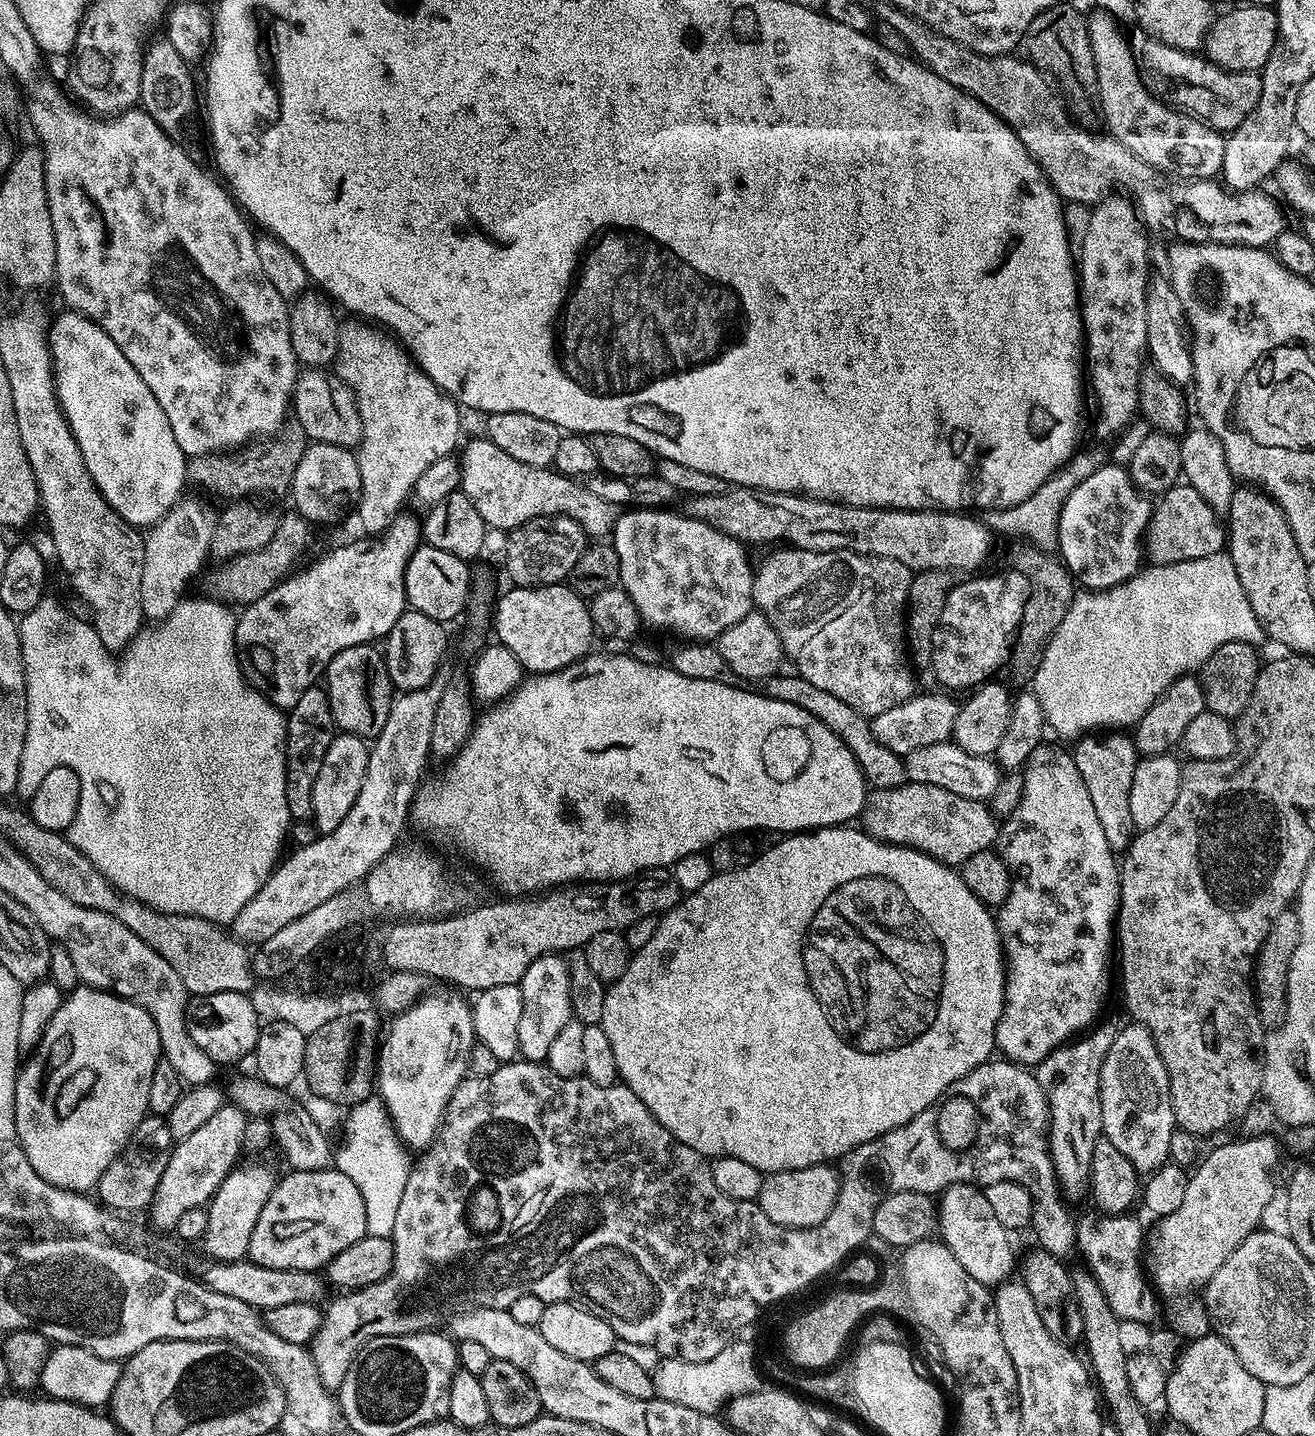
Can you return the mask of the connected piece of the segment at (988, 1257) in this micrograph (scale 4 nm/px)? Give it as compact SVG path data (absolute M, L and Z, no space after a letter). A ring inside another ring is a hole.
M949 1184L938 1200L938 1236L958 1258L962 1270L974 1282L992 1290L1005 1283L1012 1272L1012 1240L1009 1229L994 1218L990 1202L974 1184ZM940 1232L940 1233L939 1233Z

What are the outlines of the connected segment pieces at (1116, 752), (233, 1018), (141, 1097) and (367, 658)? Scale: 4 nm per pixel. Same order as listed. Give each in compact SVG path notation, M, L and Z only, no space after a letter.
M1088 734L1077 739L1076 748L1073 747L1071 753L1078 766L1078 774L1082 774L1082 782L1086 782L1086 790L1090 790L1090 800L1094 802L1094 810L1098 810L1098 822L1102 822L1102 830L1106 834L1108 844L1113 850L1124 850L1134 835L1128 795L1138 753L1135 739L1131 735L1104 735L1108 734Z
M215 992L197 999L186 1013L188 1034L196 1048L201 1048L212 1059L213 1065L232 1064L236 1056L251 1057L260 1024L252 1013L251 1002L244 992Z
M87 986L79 987L73 990L72 997L68 996L63 1001L62 1006L53 1014L52 1022L46 1029L47 1039L49 1041L52 1039L52 1049L48 1052L48 1073L44 1076L44 1089L40 1093L32 1092L31 1074L24 1071L19 1073L16 1081L16 1136L19 1147L23 1148L30 1166L34 1166L34 1170L44 1181L53 1184L56 1188L64 1188L67 1192L84 1194L95 1189L96 1183L102 1178L102 1174L128 1147L130 1141L135 1137L132 1135L135 1134L136 1127L143 1122L144 1116L146 1117L150 1086L158 1071L156 1063L161 1063L162 1060L162 1049L154 1018L142 1006L138 1006L130 1000L124 1000L107 990Z
M371 643L350 646L333 656L326 664L326 670L328 670L326 691L328 693L328 701L332 707L332 717L336 719L337 729L355 732L365 738L379 736L381 730L386 726L389 714L392 712L394 699L392 680L388 676L388 663L384 661L383 651L379 647L376 649L376 646Z

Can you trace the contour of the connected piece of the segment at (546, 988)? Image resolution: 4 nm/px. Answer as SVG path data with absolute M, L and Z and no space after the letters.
M563 955L539 956L526 970L519 983L522 994L522 1018L518 1021L517 1049L523 1059L533 1062L547 1061L550 1042L558 1030L569 1020L570 988L568 986L568 961Z

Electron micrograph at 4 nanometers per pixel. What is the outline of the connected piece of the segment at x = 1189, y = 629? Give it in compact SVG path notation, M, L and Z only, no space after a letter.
M1215 552L1215 553L1214 553L1214 554L1210 554L1210 555L1209 555L1209 556L1207 556L1207 557L1206 557L1206 558L1200 558L1200 557L1194 557L1194 558L1192 558L1192 559L1183 559L1183 560L1176 560L1176 561L1174 561L1174 562L1173 562L1173 564L1157 564L1157 565L1155 565L1155 566L1148 566L1148 567L1145 567L1145 568L1144 568L1144 569L1143 569L1143 570L1141 570L1141 571L1139 571L1139 572L1137 572L1137 573L1136 573L1136 575L1135 575L1135 576L1131 576L1131 578L1130 578L1130 579L1129 579L1129 580L1127 580L1127 581L1126 581L1126 582L1122 582L1122 583L1121 583L1121 584L1119 584L1119 585L1118 585L1118 586L1114 586L1114 587L1113 587L1113 588L1106 588L1106 589L1103 589L1103 590L1080 590L1080 591L1077 591L1077 592L1076 592L1076 593L1075 593L1075 595L1073 595L1073 598L1072 598L1072 605L1071 605L1071 606L1069 606L1069 608L1068 608L1068 613L1067 613L1067 614L1065 614L1065 616L1064 616L1064 617L1063 617L1063 618L1062 618L1062 622L1061 622L1061 623L1060 623L1060 625L1059 625L1059 626L1058 626L1058 627L1056 627L1056 633L1055 633L1055 634L1054 634L1054 635L1053 635L1053 636L1051 636L1051 638L1050 638L1050 639L1049 639L1049 640L1048 640L1048 643L1047 643L1047 644L1045 644L1045 645L1044 645L1044 647L1043 647L1043 649L1042 649L1042 655L1041 655L1041 657L1040 657L1040 659L1039 659L1039 661L1038 661L1038 663L1037 663L1037 664L1036 664L1036 665L1035 665L1035 668L1034 668L1034 673L1035 673L1035 672L1036 672L1036 685L1034 685L1034 690L1035 690L1035 692L1036 692L1036 694L1038 694L1038 696L1039 696L1039 699L1040 699L1040 704L1041 704L1041 706L1042 706L1042 708L1043 708L1043 710L1044 710L1044 718L1045 718L1045 721L1046 721L1046 724L1047 724L1047 727L1048 727L1048 728L1049 728L1049 729L1051 729L1051 731L1052 731L1052 728L1053 728L1053 730L1054 730L1054 731L1056 731L1056 732L1061 732L1061 734L1062 734L1062 735L1064 735L1064 736L1072 736L1072 737L1071 737L1071 738L1076 738L1076 737L1079 737L1079 736L1080 736L1080 735L1081 735L1081 734L1088 734L1088 733L1091 733L1091 732L1092 732L1092 731L1093 731L1093 730L1104 730L1104 729L1107 729L1107 728L1104 728L1104 727L1106 727L1106 726L1107 726L1107 724L1118 724L1118 723L1120 723L1120 722L1124 722L1124 721L1126 721L1126 720L1132 720L1132 719L1133 719L1133 720L1132 720L1132 721L1135 721L1135 720L1136 720L1136 719L1137 719L1137 718L1139 718L1139 717L1141 717L1141 716L1143 716L1143 714L1144 714L1144 709L1145 709L1145 708L1149 708L1149 706L1151 706L1151 704L1152 704L1152 703L1153 703L1153 702L1154 702L1154 701L1155 701L1155 700L1157 700L1157 699L1158 699L1158 698L1159 698L1159 696L1161 696L1161 694L1162 694L1162 693L1163 693L1163 692L1164 692L1164 691L1165 691L1165 690L1166 690L1166 689L1168 689L1168 688L1169 688L1169 687L1170 687L1170 685L1171 685L1171 684L1172 684L1172 682L1173 682L1173 680L1175 680L1175 679L1176 679L1176 677L1178 677L1178 676L1180 676L1180 675L1183 675L1183 674L1184 674L1184 673L1187 673L1187 672L1188 672L1188 671L1189 671L1189 670L1192 670L1192 667L1194 667L1194 668L1193 668L1193 669L1195 669L1195 668L1196 668L1196 667L1197 667L1197 666L1200 666L1200 665L1203 665L1203 663L1204 663L1204 661L1206 661L1206 660L1208 660L1208 659L1209 659L1209 658L1210 658L1210 654L1214 654L1214 650L1215 650L1215 649L1216 649L1216 646L1217 646L1217 643L1218 643L1218 640L1217 640L1217 637L1216 637L1216 638L1214 638L1214 637L1212 637L1212 636L1208 636L1208 632L1207 632L1207 630L1206 630L1206 629L1204 629L1204 627L1206 627L1206 626L1207 626L1207 624L1220 624L1220 637L1218 637L1218 640L1219 640L1219 643L1222 643L1222 644L1225 644L1225 643L1226 643L1226 642L1230 642L1230 641L1231 641L1231 640L1247 640L1247 641L1248 641L1248 643L1249 643L1249 644L1251 644L1251 645L1253 645L1253 646L1260 646L1260 643L1262 643L1262 642L1263 642L1263 640L1266 640L1266 633L1265 633L1265 631L1264 631L1264 627L1263 627L1263 626L1262 626L1262 625L1261 625L1261 624L1260 624L1260 623L1259 623L1259 622L1258 622L1258 618L1257 618L1257 615L1256 615L1256 614L1254 614L1254 610L1253 610L1253 606L1252 606L1252 605L1250 605L1250 600L1249 600L1249 598L1248 598L1248 597L1246 597L1246 592L1245 592L1245 591L1244 591L1244 589L1243 589L1243 588L1242 588L1242 584L1241 584L1241 579L1240 579L1240 578L1238 578L1238 574L1237 574L1237 571L1236 571L1236 570L1235 570L1235 568L1234 568L1234 564L1233 564L1233 560L1232 560L1232 558L1231 558L1231 556L1229 556L1229 554L1228 554L1228 553L1226 553L1226 552L1221 552L1221 553L1219 553L1219 552Z

